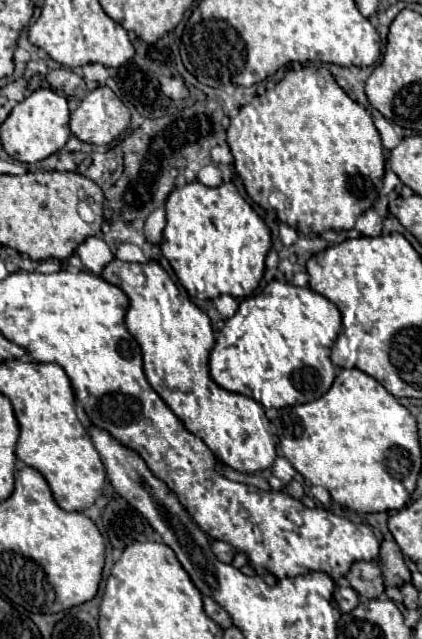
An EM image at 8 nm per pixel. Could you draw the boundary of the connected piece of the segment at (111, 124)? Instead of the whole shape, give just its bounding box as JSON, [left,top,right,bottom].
[70,86,130,146]

